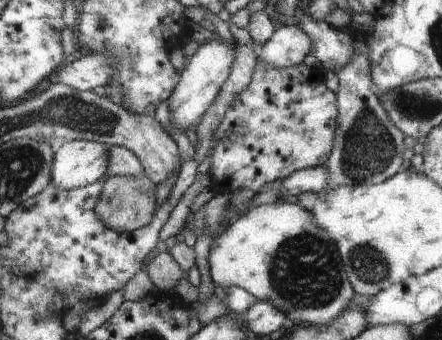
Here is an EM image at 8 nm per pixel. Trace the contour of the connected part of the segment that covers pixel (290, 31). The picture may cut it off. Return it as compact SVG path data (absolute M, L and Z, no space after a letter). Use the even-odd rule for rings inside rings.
M295 23L284 24L258 49L257 59L264 66L288 68L303 65L304 57L312 50L312 38Z

